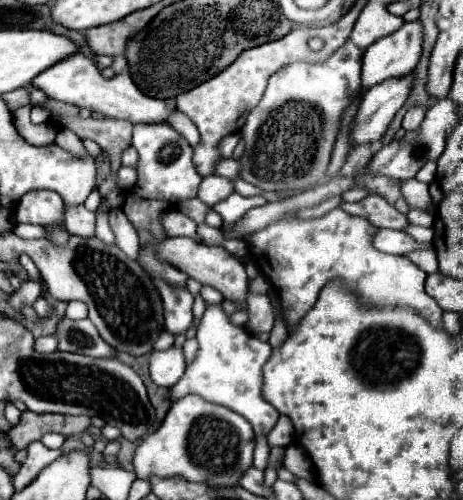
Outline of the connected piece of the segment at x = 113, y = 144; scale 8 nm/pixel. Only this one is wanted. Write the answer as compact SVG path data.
M49 100L45 104L53 114L59 114L63 124L71 128L79 138L89 138L95 140L111 158L111 172L109 176L101 182L99 194L107 196L117 188L117 170L121 166L121 154L125 148L131 146L131 132L133 126L125 120L109 120L109 118L87 118L81 120L77 114L79 110L73 106L67 106L57 100Z

